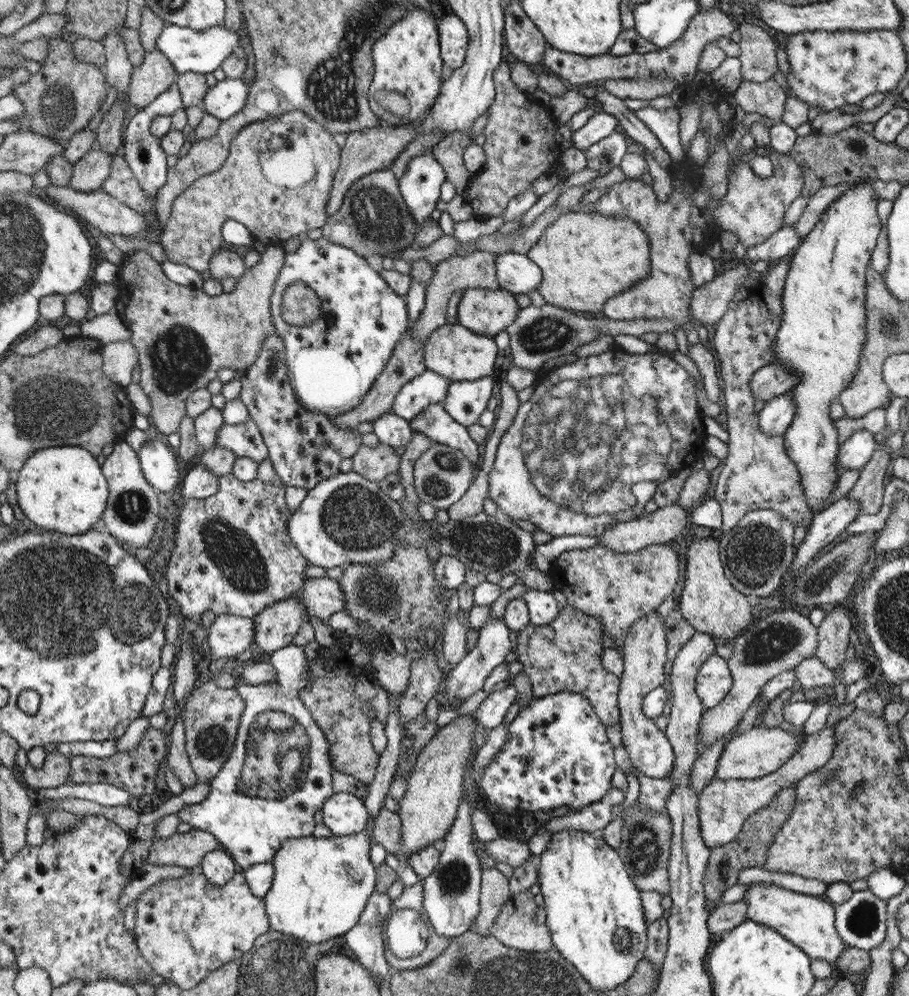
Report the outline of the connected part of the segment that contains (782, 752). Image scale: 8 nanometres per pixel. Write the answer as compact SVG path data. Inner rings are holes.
M753 726L751 730L733 736L725 750L721 752L721 758L717 762L715 778L721 780L755 780L761 776L769 776L771 772L777 772L799 748L803 746L801 732L789 732L783 728L763 728Z

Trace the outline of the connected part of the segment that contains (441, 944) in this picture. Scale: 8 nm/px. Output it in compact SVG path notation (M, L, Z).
M423 910L423 914L421 914L421 912L417 912L417 914L423 916L423 920L425 920L425 924L427 924L427 946L423 948L421 954L417 954L417 956L413 956L413 958L405 958L405 960L395 958L395 956L387 950L387 946L383 946L385 960L387 960L387 966L391 966L391 970L417 970L417 968L423 968L423 966L427 966L431 960L435 960L437 956L441 956L441 954L445 952L445 948L449 946L447 940L437 938L437 934L431 930L431 924L427 922L425 910Z

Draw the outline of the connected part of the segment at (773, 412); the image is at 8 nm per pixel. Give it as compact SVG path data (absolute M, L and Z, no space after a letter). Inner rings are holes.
M785 392L769 400L759 412L761 432L765 436L783 436L785 430L791 426L795 414L797 414L797 402L793 398L793 392Z

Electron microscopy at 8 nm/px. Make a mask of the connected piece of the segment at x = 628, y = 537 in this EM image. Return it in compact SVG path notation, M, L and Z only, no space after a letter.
M671 504L671 506L665 506L665 508L657 508L655 512L651 514L645 514L645 516L639 516L637 520L631 520L631 522L621 522L621 524L615 524L613 528L609 528L607 532L603 532L599 536L599 542L601 542L601 548L607 548L607 550L613 550L617 554L633 554L633 552L639 552L651 544L669 544L671 540L675 540L683 528L689 524L689 516L687 516L687 508L683 504Z

